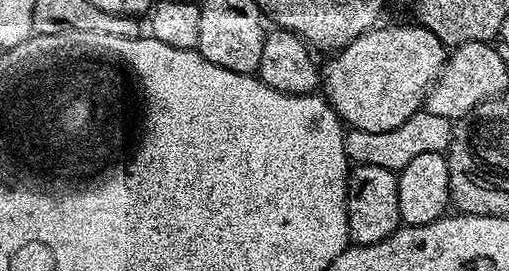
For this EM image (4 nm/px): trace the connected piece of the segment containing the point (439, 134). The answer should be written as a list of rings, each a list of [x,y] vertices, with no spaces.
[[[420,111],[409,115],[409,119],[405,119],[401,127],[393,127],[393,131],[361,131],[348,128],[343,134],[347,160],[355,165],[372,165],[398,171],[415,156],[425,155],[425,151],[446,154],[451,142],[452,124],[447,117]]]

